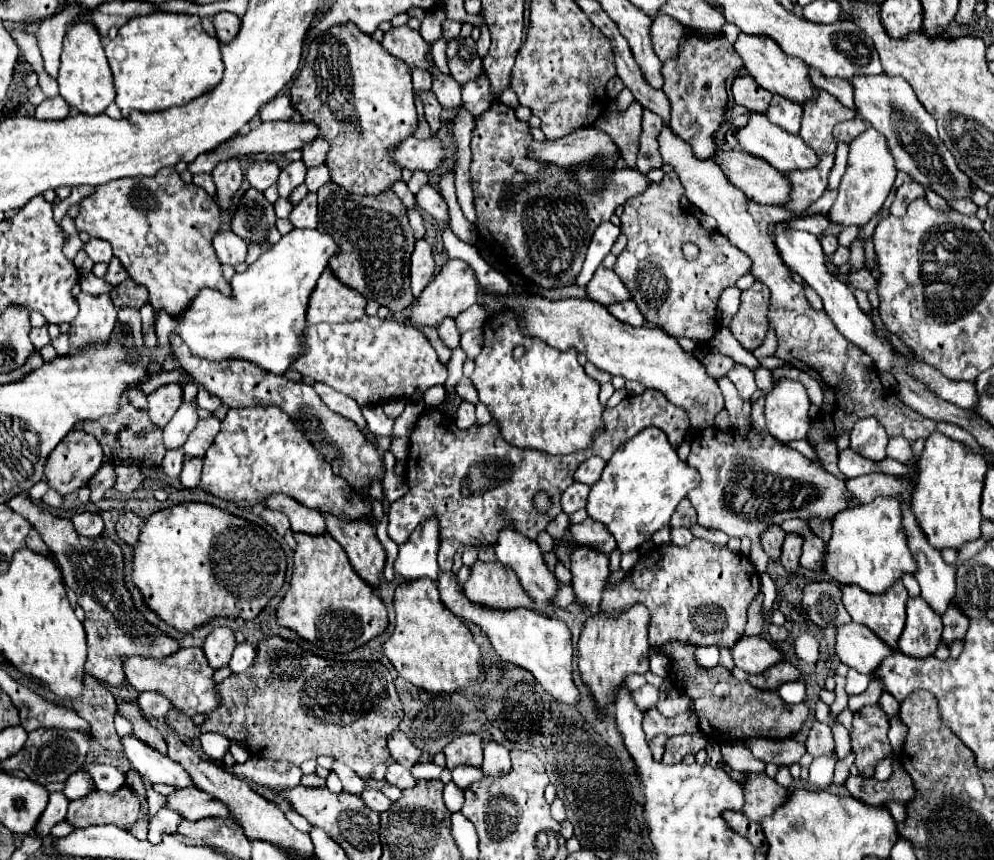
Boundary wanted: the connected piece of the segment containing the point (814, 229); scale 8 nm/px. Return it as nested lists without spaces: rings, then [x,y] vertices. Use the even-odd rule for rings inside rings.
[[[813,215],[813,217],[799,217],[793,221],[787,221],[793,229],[801,229],[801,231],[809,231],[813,235],[821,235],[827,227],[829,227],[829,219],[827,215]]]

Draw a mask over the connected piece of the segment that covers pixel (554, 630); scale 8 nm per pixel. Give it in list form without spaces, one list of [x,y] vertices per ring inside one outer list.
[[[439,573],[437,579],[439,599],[445,609],[449,609],[455,617],[465,619],[473,625],[477,625],[491,641],[493,649],[503,661],[509,661],[513,665],[519,665],[533,673],[533,677],[549,691],[557,701],[567,703],[571,707],[577,705],[579,691],[571,677],[573,667],[573,645],[571,645],[571,631],[563,621],[551,619],[549,615],[543,615],[535,609],[491,609],[485,605],[475,605],[465,597],[461,591],[461,585],[457,583],[457,575],[451,573]]]

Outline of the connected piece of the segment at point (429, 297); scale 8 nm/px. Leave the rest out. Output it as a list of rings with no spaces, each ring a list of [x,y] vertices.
[[[451,259],[449,263],[443,265],[441,273],[433,277],[433,281],[423,289],[423,293],[417,297],[415,305],[411,307],[409,313],[409,323],[413,327],[433,327],[437,329],[445,317],[455,319],[461,311],[477,303],[477,293],[479,293],[479,283],[475,277],[475,271],[459,259]]]

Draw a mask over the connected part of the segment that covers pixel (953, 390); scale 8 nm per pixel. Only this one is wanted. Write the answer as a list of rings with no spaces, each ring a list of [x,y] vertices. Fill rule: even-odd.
[[[909,361],[909,371],[919,377],[919,379],[925,379],[925,383],[937,393],[937,397],[957,405],[957,407],[963,407],[967,411],[973,411],[975,409],[975,403],[977,403],[977,391],[975,391],[975,385],[973,383],[967,383],[967,381],[949,381],[947,377],[943,377],[937,369],[933,369],[931,365],[921,365],[917,361]]]

